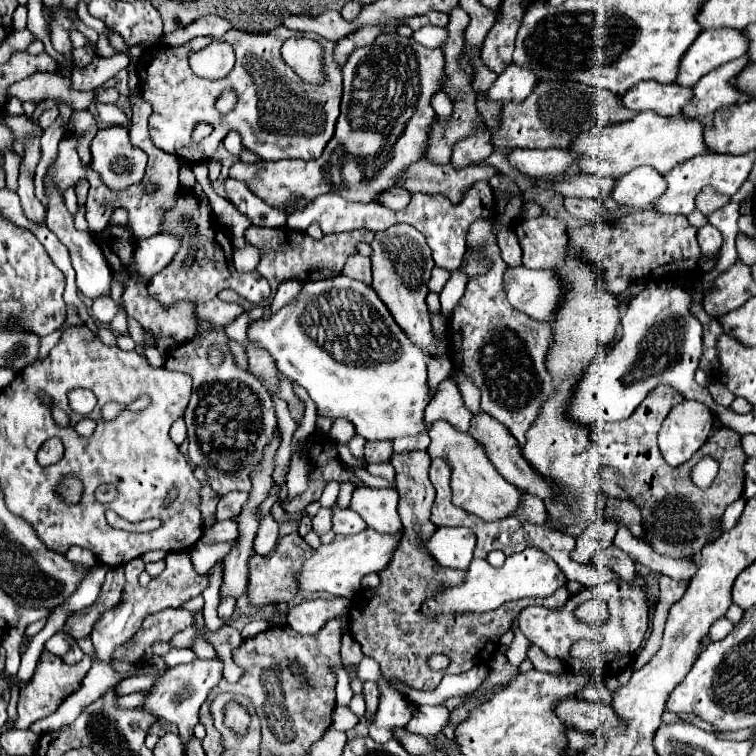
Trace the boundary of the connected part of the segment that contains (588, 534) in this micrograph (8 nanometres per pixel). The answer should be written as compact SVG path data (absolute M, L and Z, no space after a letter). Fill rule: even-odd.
M616 517L589 525L576 538L572 559L579 563L588 563L598 546L606 548L613 543L617 529Z

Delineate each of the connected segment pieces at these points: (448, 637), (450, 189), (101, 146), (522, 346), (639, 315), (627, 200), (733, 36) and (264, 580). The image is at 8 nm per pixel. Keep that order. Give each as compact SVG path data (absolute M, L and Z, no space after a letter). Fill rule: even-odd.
M426 451L414 453L394 453L392 465L396 469L396 491L400 495L398 513L404 521L404 537L394 551L392 563L388 569L380 571L380 585L376 589L360 591L352 599L350 607L350 633L362 645L362 653L376 659L380 663L380 671L384 679L404 681L412 689L434 689L438 687L442 675L466 673L474 665L488 663L492 653L496 651L502 633L508 631L512 621L520 615L522 609L530 605L540 605L549 609L558 609L568 600L568 591L560 587L547 598L524 598L508 601L508 605L500 605L492 613L450 613L448 617L424 617L420 605L436 597L440 591L460 585L466 577L466 571L446 569L434 561L428 553L426 543L434 533L436 525L432 525L432 505L434 505L434 487L428 479L430 457ZM444 653L450 657L450 665L446 671L430 671L426 665L428 655Z
M422 159L416 165L408 167L400 185L412 193L418 193L418 191L444 193L446 197L450 197L452 203L458 203L462 193L474 181L490 179L494 173L496 173L496 169L484 167L484 165L470 165L468 169L456 169L450 163L434 165L428 159Z
M122 125L100 129L90 143L90 151L92 151L90 167L100 175L102 183L108 185L108 189L124 191L142 181L144 171L146 171L146 153L130 143L130 135Z
M474 221L472 229L468 229L466 245L482 251L490 259L490 267L486 273L468 281L466 293L450 315L448 355L452 365L460 367L482 391L482 411L498 419L523 447L528 427L536 419L540 405L552 393L552 379L544 367L544 357L552 343L552 327L546 321L530 319L506 301L502 289L506 263L500 257L492 221Z
M650 281L642 293L638 293L624 309L620 317L622 337L604 359L600 373L588 373L578 383L576 395L572 395L568 413L572 421L582 425L622 421L644 401L644 397L656 385L672 385L686 399L700 399L712 405L708 389L702 389L694 381L702 357L702 323L692 313L694 293L686 287L676 287L666 281ZM674 319L672 325L662 325Z
M636 167L616 181L612 199L630 211L638 211L652 205L664 189L664 175L656 173L652 167Z
M736 29L702 31L680 61L680 73L676 83L692 87L702 75L746 53L748 53L748 37L744 37L742 31Z
M290 533L284 535L278 543L276 549L266 555L254 555L250 559L250 577L248 577L248 597L252 601L252 605L270 605L270 603L288 603L290 599L294 599L296 593L296 585L292 585L292 573L296 573L296 569L300 569L300 565L304 565L304 561L314 553L314 549L298 535L298 533Z

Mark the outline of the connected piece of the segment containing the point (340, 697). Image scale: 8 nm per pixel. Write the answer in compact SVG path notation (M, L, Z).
M342 667L334 669L336 675L338 675L338 683L336 683L336 705L348 705L350 699L354 697L352 689L350 689L350 681L348 681L348 675Z

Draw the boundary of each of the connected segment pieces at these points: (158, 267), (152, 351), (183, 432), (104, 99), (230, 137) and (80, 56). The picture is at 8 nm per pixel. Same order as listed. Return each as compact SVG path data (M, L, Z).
M154 235L134 247L134 271L138 281L148 283L156 273L160 273L174 257L178 249L178 239L174 235Z
M146 346L144 350L147 361L152 367L159 368L164 366L165 357L156 347Z
M184 418L177 419L170 428L170 438L176 445L180 446L187 438L187 428Z
M102 87L97 89L97 100L100 103L114 104L119 98L119 92L115 88L104 89Z
M230 131L230 133L226 135L224 145L226 145L226 149L228 149L232 155L236 155L236 157L238 157L238 153L242 151L242 141L240 141L240 135L236 135L234 131Z
M90 47L74 49L72 54L75 64L80 68L86 67L94 57L94 53L92 53Z

